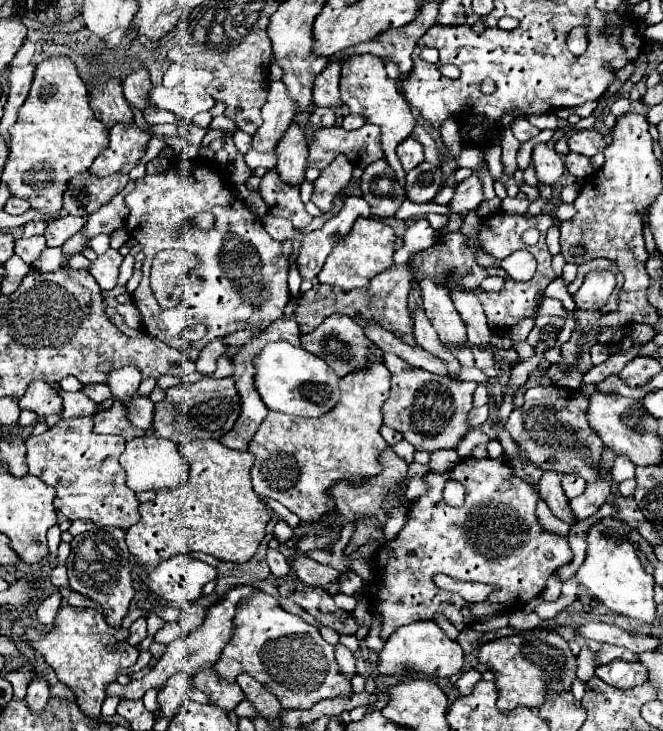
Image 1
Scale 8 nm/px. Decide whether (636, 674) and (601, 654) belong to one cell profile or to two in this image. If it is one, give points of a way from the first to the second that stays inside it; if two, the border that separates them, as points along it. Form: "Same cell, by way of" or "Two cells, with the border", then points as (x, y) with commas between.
Two cells, with the border (597, 666), (605, 665), (618, 659), (623, 659), (627, 662), (639, 662)

